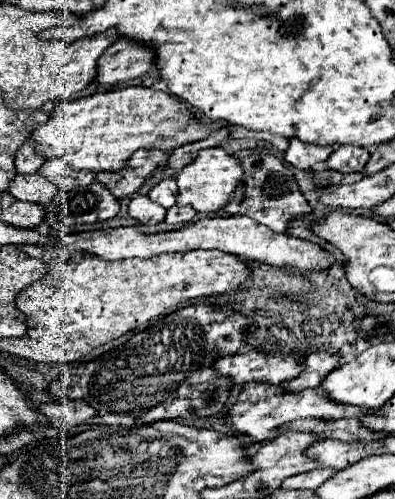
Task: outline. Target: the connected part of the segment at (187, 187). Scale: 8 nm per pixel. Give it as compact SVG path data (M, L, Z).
M221 147L203 149L203 151L199 151L199 155L193 163L189 163L187 167L183 167L177 173L177 185L179 185L177 205L193 205L193 209L199 213L221 211L221 209L225 209L235 187L241 183L241 177L243 177L243 165L237 157L229 155Z

